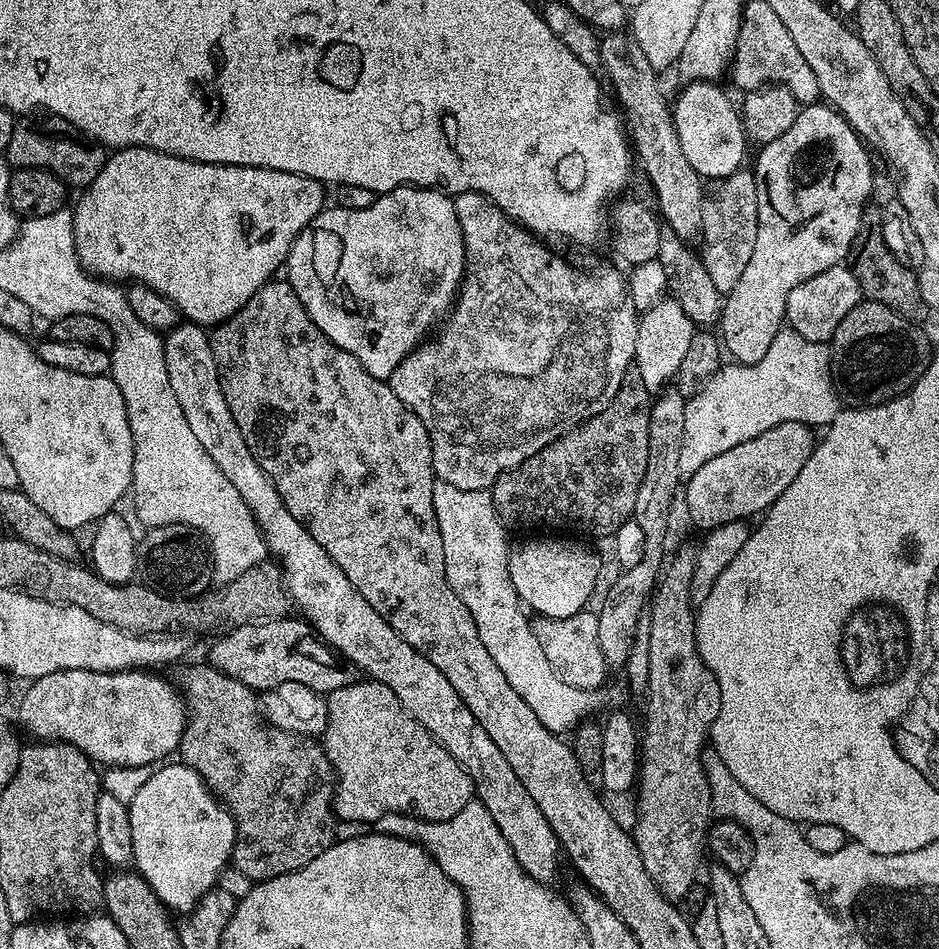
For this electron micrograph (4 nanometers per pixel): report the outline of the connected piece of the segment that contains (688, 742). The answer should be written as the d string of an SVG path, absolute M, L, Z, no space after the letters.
M691 547L689 549L684 548L672 561L671 560L672 557L667 561L666 567L662 572L662 579L656 585L656 591L650 601L650 615L646 620L650 626L650 678L648 679L648 686L646 689L648 709L644 712L644 724L642 720L642 761L638 778L638 792L640 788L640 817L636 820L636 828L634 827L634 839L638 846L638 850L642 854L642 862L646 866L646 870L652 875L654 882L662 890L664 897L673 902L680 902L680 899L695 886L696 875L700 872L700 863L703 862L704 856L706 860L708 829L714 820L712 815L712 799L710 798L710 782L704 773L704 753L706 751L706 745L710 740L712 724L718 718L718 710L720 709L720 684L716 681L716 676L706 667L698 654L698 642L696 641L696 612L694 611L692 595L690 594L690 582L692 581L692 575L694 574L696 553Z

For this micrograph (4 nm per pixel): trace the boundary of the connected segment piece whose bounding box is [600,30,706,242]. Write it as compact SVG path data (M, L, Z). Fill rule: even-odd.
M624 30L600 36L600 60L603 71L608 71L608 80L620 99L619 107L626 117L626 128L630 133L635 157L639 165L641 162L644 166L644 172L656 190L656 202L660 206L658 212L667 231L685 242L699 241L706 184L694 166L690 166L676 137L670 100L664 97L660 89L657 69L650 66L642 46L638 46L635 38Z

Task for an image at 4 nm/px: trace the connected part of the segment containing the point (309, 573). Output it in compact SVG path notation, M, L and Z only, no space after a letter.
M181 322L164 336L164 353L166 354L166 372L170 374L170 386L174 389L174 398L178 398L178 406L182 406L182 414L186 414L186 422L190 422L190 430L202 442L206 454L218 462L222 474L234 482L238 494L256 516L256 523L268 544L269 553L278 561L291 599L304 610L307 623L311 624L320 639L325 640L336 649L350 664L356 665L361 673L371 679L382 682L394 690L398 702L404 709L438 741L448 753L466 769L474 781L474 796L482 805L483 811L494 818L494 822L514 850L523 867L534 879L552 882L562 861L560 839L554 834L550 822L538 810L534 798L522 786L518 774L506 762L502 750L490 742L490 734L482 730L482 725L474 714L462 702L458 690L446 682L446 674L434 666L410 642L406 642L362 598L360 591L346 578L346 574L318 546L318 542L286 510L283 498L278 494L274 482L258 466L254 454L250 454L250 446L246 446L246 438L242 438L242 430L238 430L238 422L234 422L234 414L230 414L230 406L226 402L226 394L222 390L220 371L214 362L214 350L209 333L201 325Z

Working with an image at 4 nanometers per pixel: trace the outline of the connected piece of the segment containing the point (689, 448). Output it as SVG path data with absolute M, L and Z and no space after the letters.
M787 326L770 342L766 358L753 364L728 362L684 405L686 430L682 434L682 455L678 457L681 481L686 482L710 458L731 447L758 438L763 431L784 422L809 426L831 424L842 404L832 383L830 352L824 344L810 342Z

